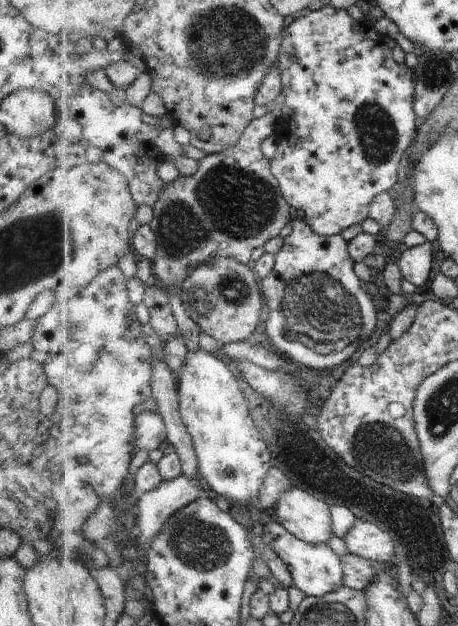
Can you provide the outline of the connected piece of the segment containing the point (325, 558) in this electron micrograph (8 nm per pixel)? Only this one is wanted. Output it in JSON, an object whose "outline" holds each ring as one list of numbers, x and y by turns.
{"outline":[[271,522,260,527,261,535,275,553,285,561,288,571,293,577,293,583,297,589,303,591,305,596,323,597,329,593,335,593,345,587,345,565,342,557,339,557,329,545,311,545,295,537,280,522]]}

